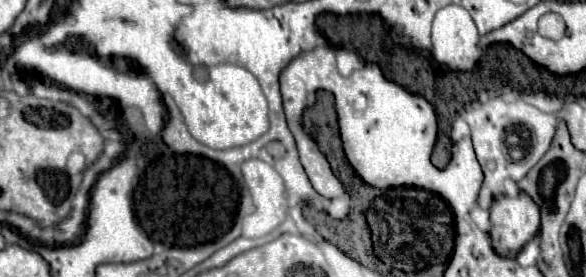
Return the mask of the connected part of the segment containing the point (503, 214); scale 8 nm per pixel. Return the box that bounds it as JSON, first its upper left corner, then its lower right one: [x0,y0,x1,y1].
[491,192,539,256]

